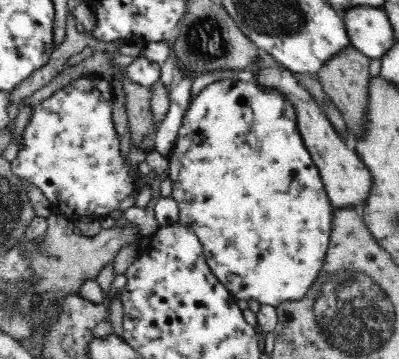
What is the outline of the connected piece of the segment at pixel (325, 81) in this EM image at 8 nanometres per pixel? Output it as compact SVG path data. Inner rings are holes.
M348 45L329 56L323 66L317 70L317 80L322 90L348 123L348 133L351 135L349 136L350 146L354 146L356 140L360 138L363 110L367 105L368 81L371 77L368 71L369 60L370 57L358 52L352 45Z

